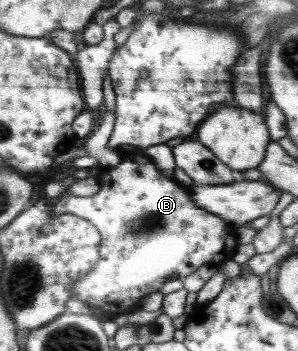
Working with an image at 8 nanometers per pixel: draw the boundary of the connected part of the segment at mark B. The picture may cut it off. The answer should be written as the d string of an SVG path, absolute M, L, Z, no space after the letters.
M127 155L123 156L123 160L118 166L100 169L97 175L100 186L97 194L93 194L93 196L89 197L63 194L52 202L54 215L66 215L69 213L83 217L84 219L90 220L91 224L94 224L99 232L102 232L102 248L98 263L95 264L93 271L83 276L83 279L74 284L73 294L77 299L82 300L84 304L89 305L90 308L99 308L101 312L119 312L120 314L129 312L129 298L131 298L131 306L133 306L133 304L137 304L137 300L141 300L143 296L149 296L149 294L161 290L161 284L167 282L171 276L173 276L173 278L179 276L179 278L182 279L183 277L193 275L194 272L198 270L199 266L203 267L203 264L209 265L209 262L213 262L213 266L217 267L222 262L227 262L227 260L233 258L236 249L235 246L237 246L237 240L235 240L235 236L231 234L231 228L229 228L229 223L226 220L223 220L222 217L217 215L211 216L211 212L195 204L195 201L189 196L190 193L175 180L169 180L169 177L166 177L165 174L162 173L159 174L159 178L153 178L153 162L151 162L149 158L147 158L147 160L143 160L143 158L126 160L126 158Z

